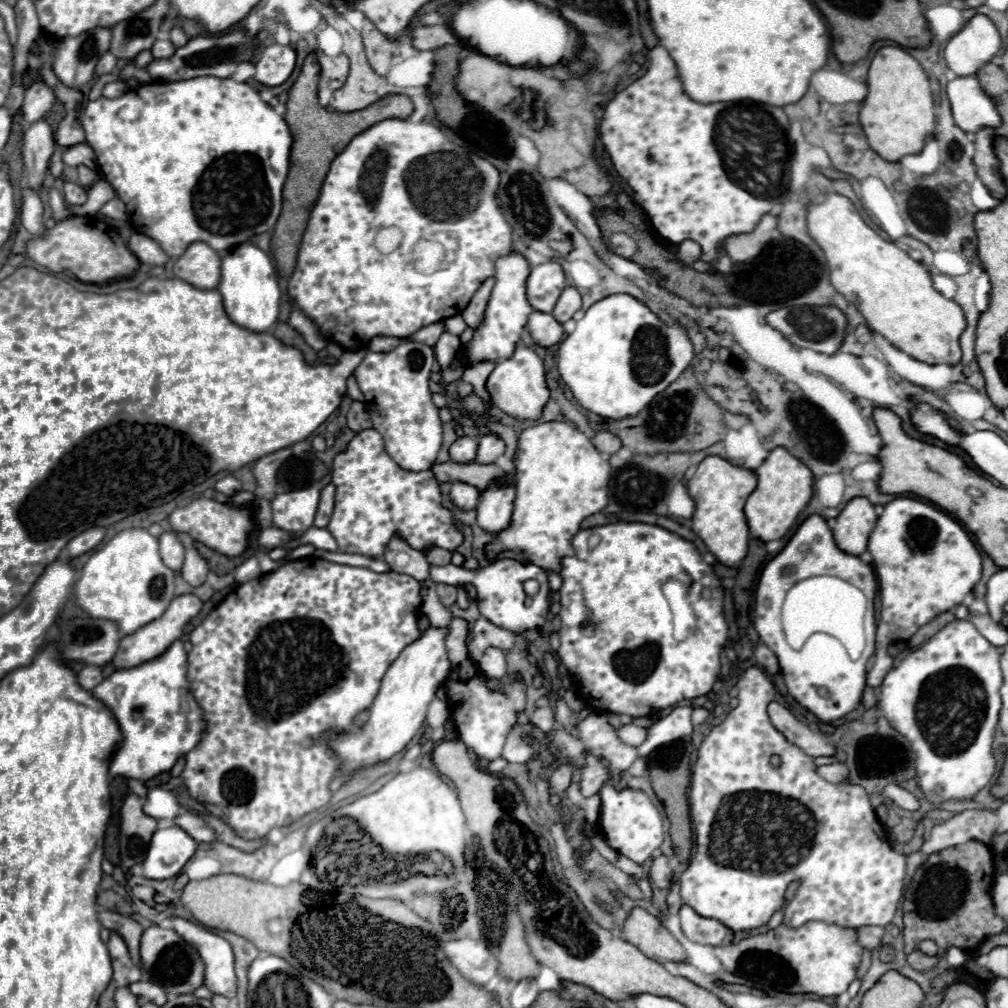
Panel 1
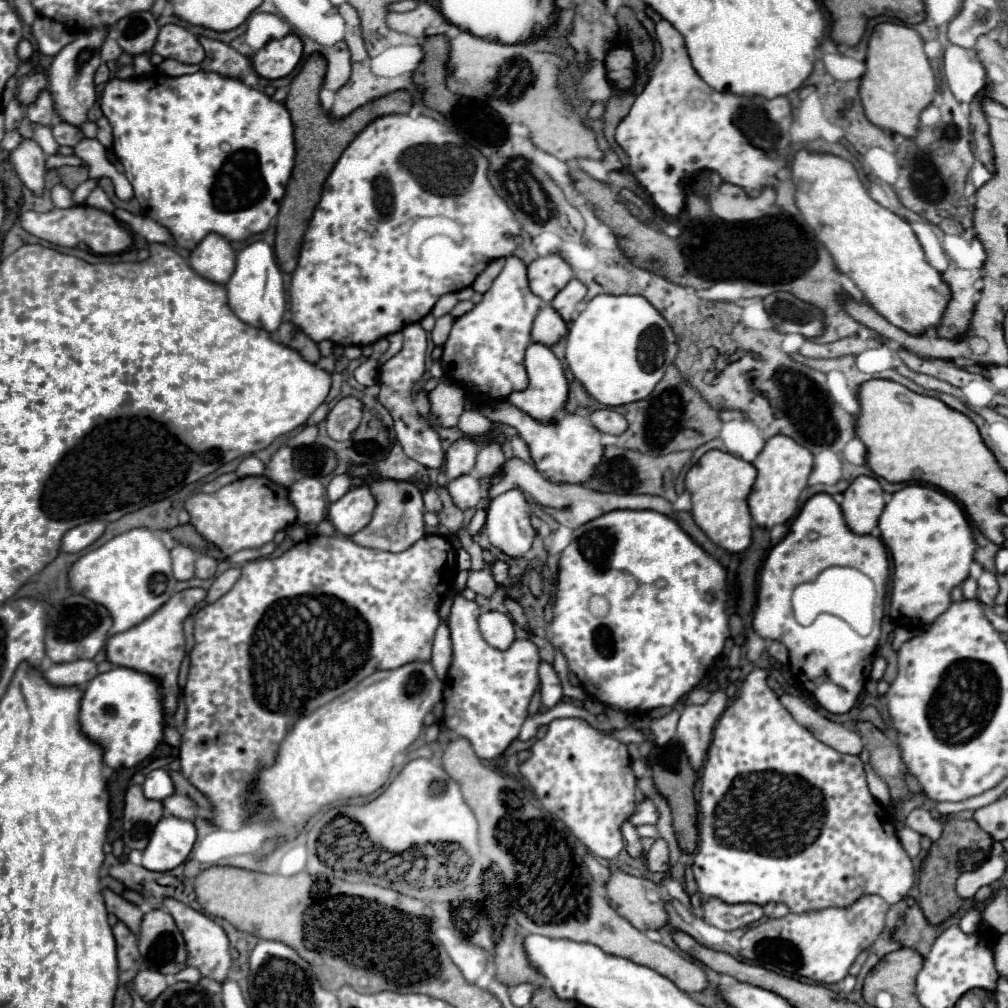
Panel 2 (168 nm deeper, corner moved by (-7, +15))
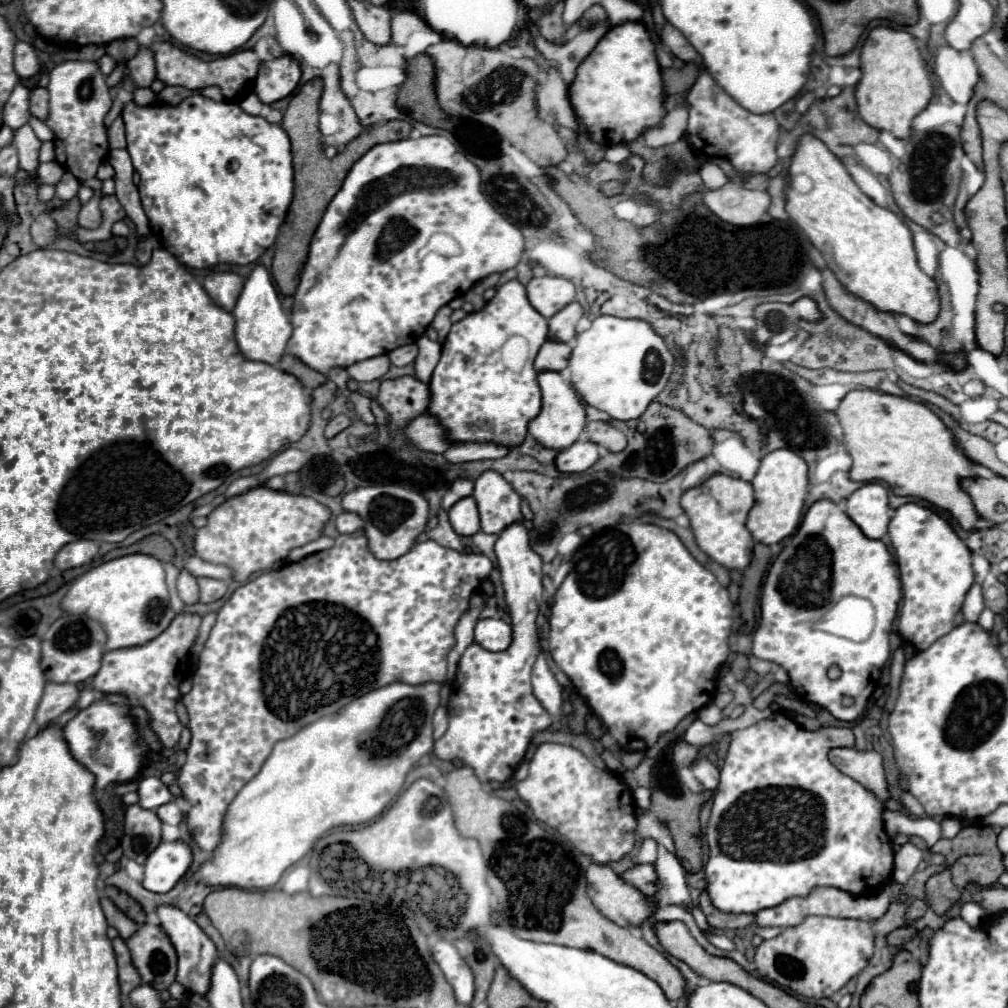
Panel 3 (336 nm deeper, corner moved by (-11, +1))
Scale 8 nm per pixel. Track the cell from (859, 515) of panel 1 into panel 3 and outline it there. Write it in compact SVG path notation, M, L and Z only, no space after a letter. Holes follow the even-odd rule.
M865 484L855 490L845 502L845 514L861 528L871 540L881 540L887 534L889 502L887 490L881 484Z

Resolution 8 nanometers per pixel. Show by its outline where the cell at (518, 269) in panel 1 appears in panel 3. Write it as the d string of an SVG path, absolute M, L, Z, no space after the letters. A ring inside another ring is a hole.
M509 280L497 288L497 294L481 312L473 312L451 326L443 342L441 360L429 382L431 402L427 412L437 416L451 442L495 442L519 446L527 436L527 422L541 410L541 392L533 360L547 340L547 318L543 318L527 300L525 286ZM511 336L523 336L529 342L529 358L521 372L509 370L501 362L501 346Z

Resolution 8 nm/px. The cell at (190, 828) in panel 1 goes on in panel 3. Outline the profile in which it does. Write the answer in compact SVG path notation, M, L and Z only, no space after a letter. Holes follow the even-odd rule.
M167 802L167 804L159 806L159 808L157 808L157 816L159 816L165 824L173 824L173 826L181 824L183 818L185 818L185 816L181 814L181 808L177 806L177 802Z

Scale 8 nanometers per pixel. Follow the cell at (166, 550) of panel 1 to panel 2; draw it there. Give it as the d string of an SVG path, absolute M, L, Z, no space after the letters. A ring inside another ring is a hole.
M177 544L171 550L171 560L173 560L173 574L177 580L189 580L195 576L195 550L191 550L189 546Z

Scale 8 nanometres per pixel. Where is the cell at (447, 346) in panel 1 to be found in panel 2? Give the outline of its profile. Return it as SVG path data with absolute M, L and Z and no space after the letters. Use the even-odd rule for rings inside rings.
M445 314L445 316L441 316L441 318L435 320L435 328L433 328L433 332L431 332L433 344L437 344L437 346L443 346L443 344L445 344L453 322L455 322L455 318L453 318L451 314Z

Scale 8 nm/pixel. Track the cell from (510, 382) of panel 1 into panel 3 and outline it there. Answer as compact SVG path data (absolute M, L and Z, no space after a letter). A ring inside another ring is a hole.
M551 370L539 372L537 374L537 382L539 382L539 388L541 388L543 404L541 404L541 412L529 422L529 434L539 444L543 444L545 448L563 450L563 448L571 446L579 438L583 426L587 424L583 402L579 400L579 396L573 390L573 386L567 384L559 372L551 372Z

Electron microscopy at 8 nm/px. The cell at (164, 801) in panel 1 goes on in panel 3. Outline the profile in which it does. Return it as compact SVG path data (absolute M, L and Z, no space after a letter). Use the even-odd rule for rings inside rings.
M141 778L137 792L139 792L139 806L147 810L157 810L159 806L173 800L173 794L159 778Z

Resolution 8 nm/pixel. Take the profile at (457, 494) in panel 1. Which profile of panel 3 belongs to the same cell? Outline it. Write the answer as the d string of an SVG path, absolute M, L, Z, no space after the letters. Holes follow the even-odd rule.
M473 496L461 498L449 510L449 520L459 536L473 536L479 532L479 508Z

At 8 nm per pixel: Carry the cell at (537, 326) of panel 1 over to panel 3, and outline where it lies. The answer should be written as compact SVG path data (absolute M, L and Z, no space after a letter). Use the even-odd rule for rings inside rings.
M545 340L545 344L541 346L537 358L535 358L535 370L555 370L561 372L567 366L567 360L571 356L571 348L565 342L557 342L557 340Z

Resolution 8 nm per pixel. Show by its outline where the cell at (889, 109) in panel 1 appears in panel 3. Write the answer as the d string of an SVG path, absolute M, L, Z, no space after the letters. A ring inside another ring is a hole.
M879 26L871 30L861 48L861 80L857 84L857 108L863 122L875 130L887 130L895 138L909 140L913 118L927 108L933 98L933 84L915 38L905 30Z

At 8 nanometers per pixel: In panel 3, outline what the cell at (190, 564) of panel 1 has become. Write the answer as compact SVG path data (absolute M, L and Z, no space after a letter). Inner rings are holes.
M199 578L199 590L201 590L201 602L215 602L227 592L227 582L215 580L215 578Z

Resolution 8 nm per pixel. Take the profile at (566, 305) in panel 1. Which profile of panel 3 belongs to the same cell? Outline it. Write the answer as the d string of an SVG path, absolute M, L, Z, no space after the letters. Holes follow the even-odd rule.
M579 302L567 304L555 316L549 318L549 338L559 342L571 342L575 338L575 326L583 316L583 308Z

